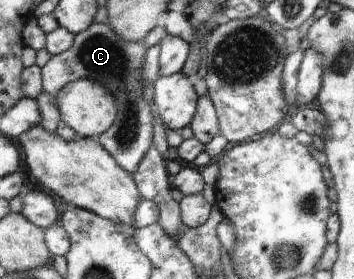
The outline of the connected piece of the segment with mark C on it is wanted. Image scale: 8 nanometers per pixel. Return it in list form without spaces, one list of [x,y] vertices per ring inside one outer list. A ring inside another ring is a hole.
[[[92,24],[87,30],[75,36],[69,50],[52,56],[41,70],[43,91],[54,98],[64,86],[82,77],[102,83],[116,99],[118,117],[114,125],[97,139],[114,156],[124,170],[133,174],[141,165],[153,145],[154,104],[145,98],[144,58],[148,47],[144,41],[124,40],[110,24]]]

